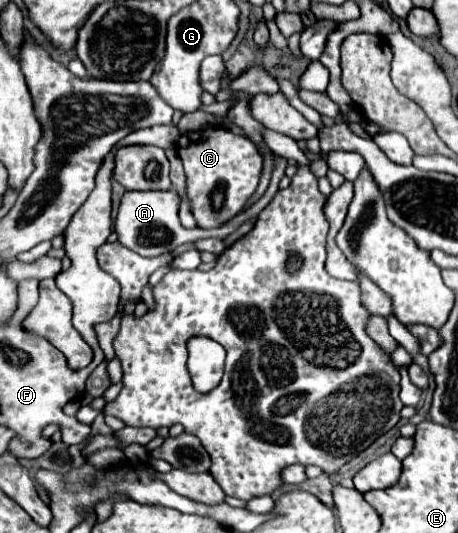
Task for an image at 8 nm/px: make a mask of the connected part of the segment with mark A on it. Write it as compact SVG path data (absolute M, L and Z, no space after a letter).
M278 156L270 184L264 195L247 211L238 214L226 224L209 230L201 228L186 229L180 224L180 218L178 218L180 196L178 196L174 190L170 190L170 192L126 192L126 194L122 196L122 204L120 204L120 210L118 210L118 216L116 216L116 224L114 224L116 234L118 234L118 240L120 240L126 248L138 252L140 256L160 256L160 254L172 252L172 250L174 250L176 246L180 246L180 244L194 242L202 238L213 237L223 240L242 223L250 218L257 217L270 203L279 190L278 185L281 178L285 175L286 168L287 159Z

